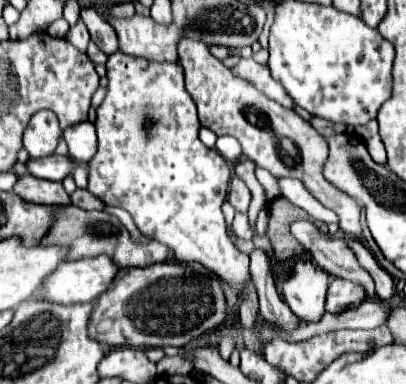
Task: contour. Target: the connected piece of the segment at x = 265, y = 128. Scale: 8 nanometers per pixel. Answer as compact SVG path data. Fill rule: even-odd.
M181 39L179 63L185 71L185 87L197 105L203 127L211 129L215 135L233 135L241 143L243 155L255 161L257 167L267 169L271 175L299 179L321 205L339 215L339 227L345 235L361 237L361 207L351 197L345 197L345 193L339 189L333 189L333 185L321 177L327 145L325 139L309 125L309 121L301 119L293 109L279 105L243 77L235 75L229 67L215 59L209 53L209 47L201 41Z

